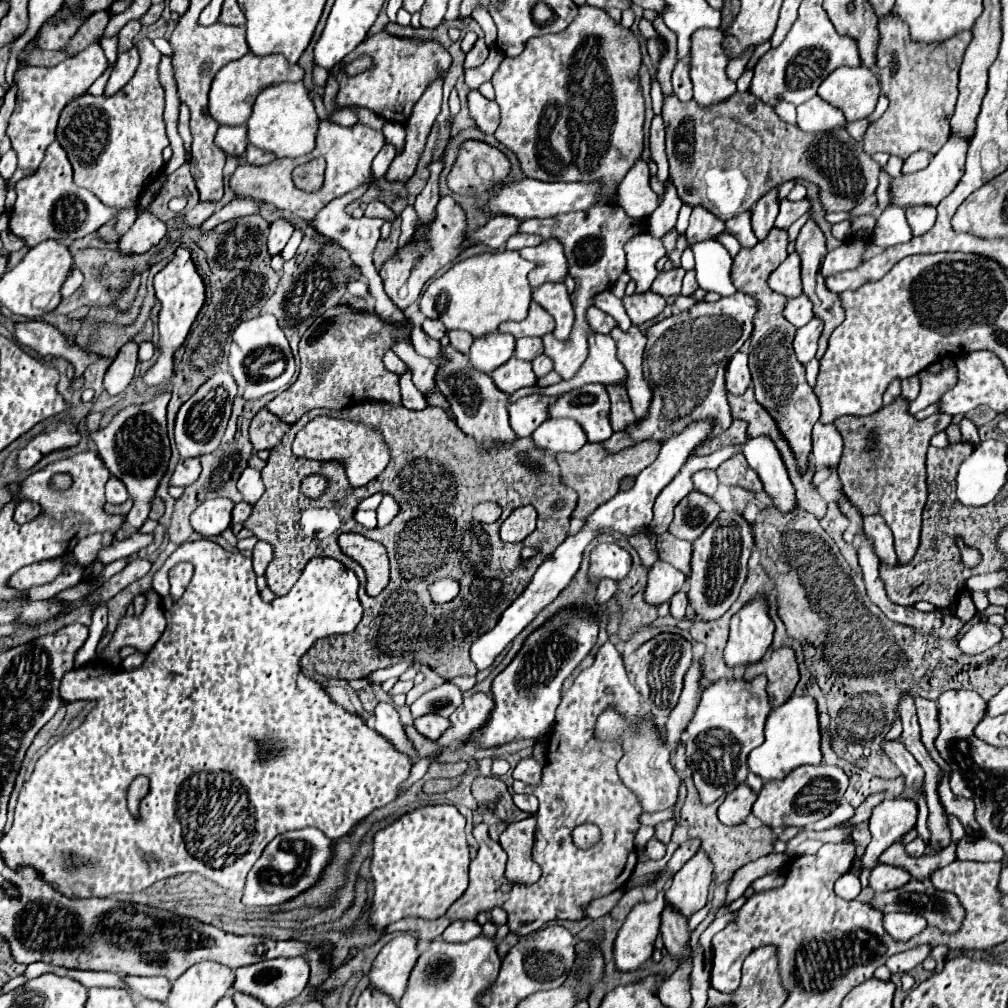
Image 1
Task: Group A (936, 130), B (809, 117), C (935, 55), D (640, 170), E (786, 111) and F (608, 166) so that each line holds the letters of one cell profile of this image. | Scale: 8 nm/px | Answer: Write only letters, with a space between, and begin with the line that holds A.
A C
B
D
E
F

